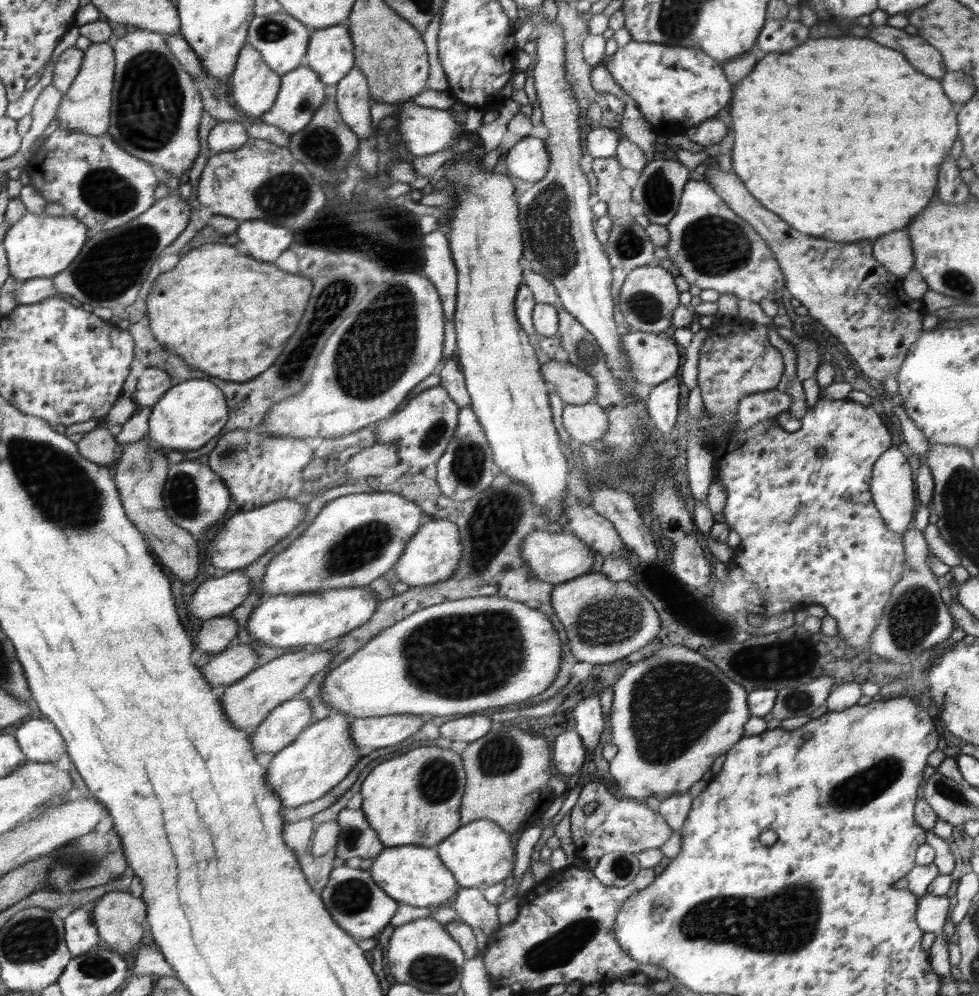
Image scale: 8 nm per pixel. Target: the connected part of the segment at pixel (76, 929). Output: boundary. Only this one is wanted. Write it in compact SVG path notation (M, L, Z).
M75 909L65 921L65 941L75 956L84 955L90 948L101 945L97 925L92 922L88 909Z

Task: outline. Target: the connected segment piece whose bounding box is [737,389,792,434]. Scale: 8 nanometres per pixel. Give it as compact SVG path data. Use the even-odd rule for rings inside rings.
M777 389L744 396L737 406L739 431L742 434L756 426L758 422L776 417L779 412L788 409L791 404L791 397Z

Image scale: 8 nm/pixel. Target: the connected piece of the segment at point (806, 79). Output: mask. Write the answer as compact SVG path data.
M818 38L800 44L790 52L768 52L754 70L738 82L730 104L730 130L734 134L731 151L732 171L734 171L750 194L762 206L785 220L796 231L810 236L840 243L857 243L859 240L873 241L892 230L904 229L913 218L930 202L936 194L936 178L942 160L950 154L950 148L959 136L958 112L954 112L954 102L946 96L940 79L926 76L913 67L901 52L880 46L868 38Z

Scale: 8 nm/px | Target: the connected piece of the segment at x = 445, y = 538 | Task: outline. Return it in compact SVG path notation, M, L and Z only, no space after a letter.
M446 519L426 520L417 529L417 535L410 539L402 556L395 564L396 574L402 582L410 586L418 586L444 582L450 578L461 562L461 536L457 524Z

